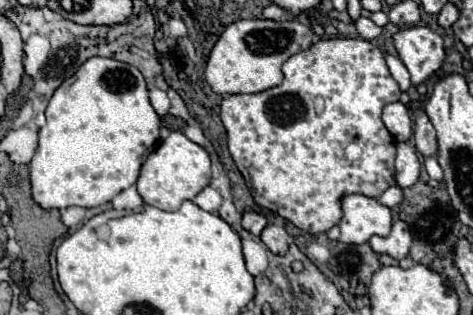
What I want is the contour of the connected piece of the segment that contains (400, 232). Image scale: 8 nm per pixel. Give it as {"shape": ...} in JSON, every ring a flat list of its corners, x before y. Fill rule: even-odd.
{"shape":[[394,222,392,232,386,238,378,238,378,236,370,238,370,246,374,252,388,254,396,260,400,260,408,254,410,242,412,242,412,236,410,236,410,228,406,222]]}

